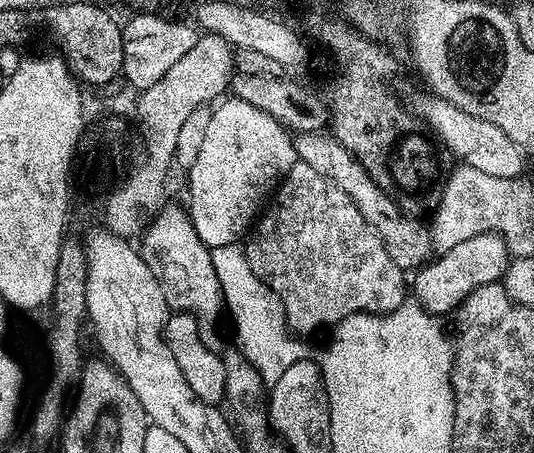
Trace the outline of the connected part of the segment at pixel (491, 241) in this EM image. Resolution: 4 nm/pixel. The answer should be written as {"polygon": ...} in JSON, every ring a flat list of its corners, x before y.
{"polygon":[[479,234,478,236,470,236,470,240,462,240,462,244,454,244,454,248,443,251,439,256,433,257,427,264,419,267,415,271,414,277,410,282,411,297,420,305,426,313,433,316,441,316,440,314,451,315,457,306,460,306,466,300,466,296,470,296,470,292,474,292,474,288,485,286,490,282,500,282,504,277,504,271,508,269,510,255,504,244,504,240,496,234]]}

